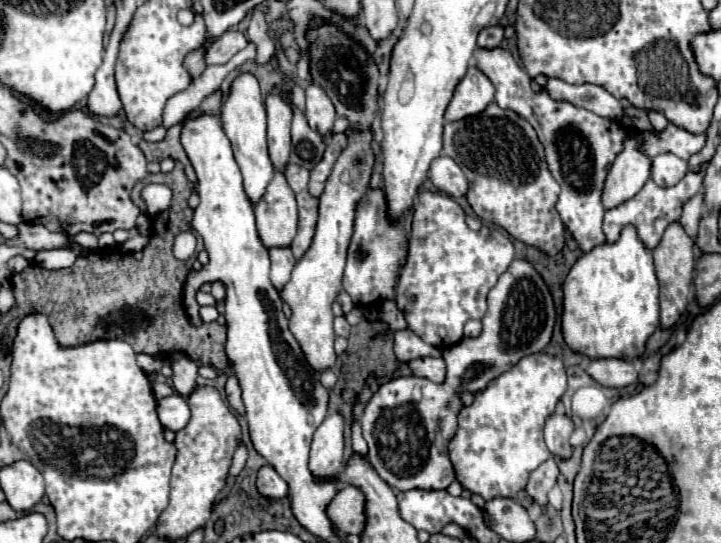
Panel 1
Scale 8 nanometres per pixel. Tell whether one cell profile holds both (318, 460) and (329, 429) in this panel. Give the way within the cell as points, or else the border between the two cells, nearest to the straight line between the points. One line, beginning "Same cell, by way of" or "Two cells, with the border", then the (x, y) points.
Same cell, by way of (328, 447)

